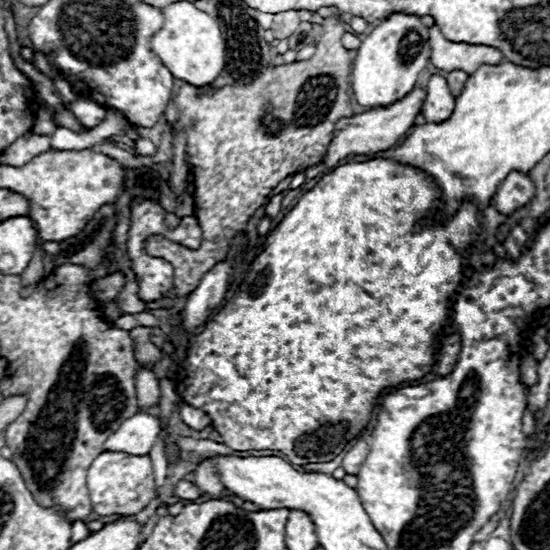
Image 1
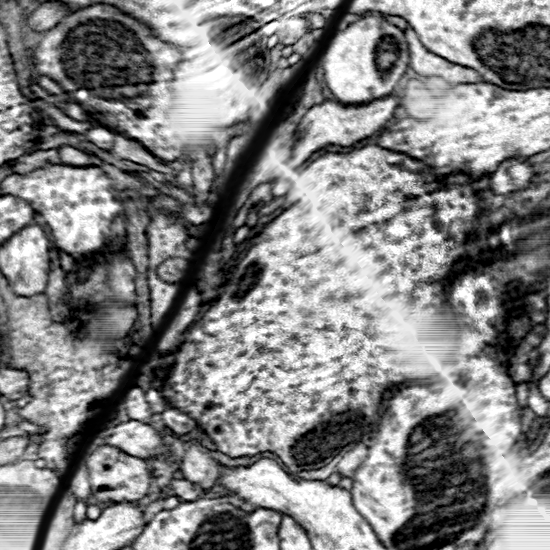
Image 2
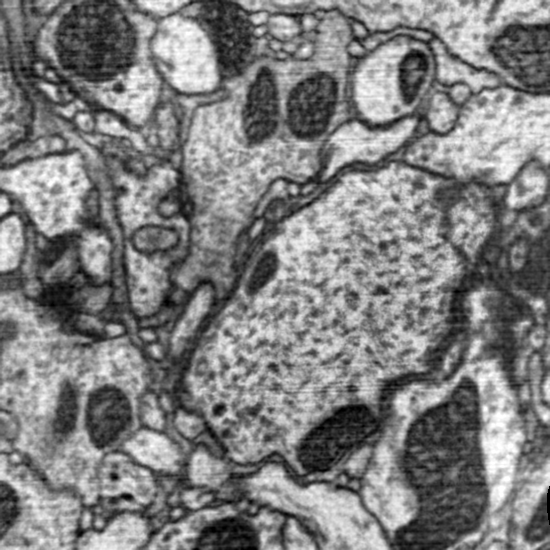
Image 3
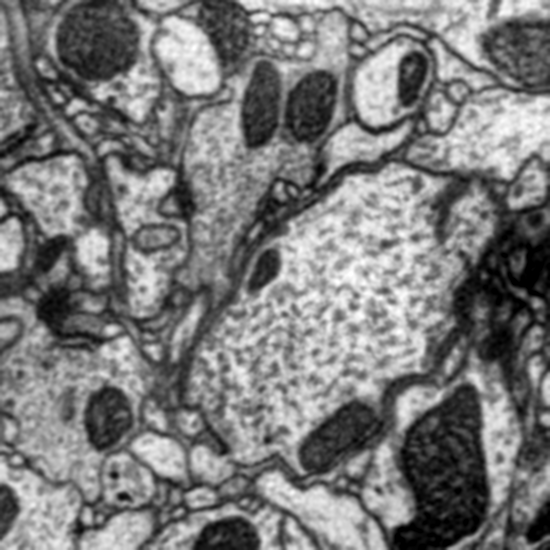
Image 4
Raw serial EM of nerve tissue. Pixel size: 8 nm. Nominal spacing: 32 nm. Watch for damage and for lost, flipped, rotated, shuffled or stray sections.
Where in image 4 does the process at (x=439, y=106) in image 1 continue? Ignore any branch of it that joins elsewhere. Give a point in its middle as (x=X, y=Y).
(x=440, y=113)

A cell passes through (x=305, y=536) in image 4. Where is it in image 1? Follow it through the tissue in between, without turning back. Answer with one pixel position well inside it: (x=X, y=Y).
(x=301, y=536)

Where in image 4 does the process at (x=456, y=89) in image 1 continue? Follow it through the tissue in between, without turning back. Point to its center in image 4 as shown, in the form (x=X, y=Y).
(x=457, y=91)

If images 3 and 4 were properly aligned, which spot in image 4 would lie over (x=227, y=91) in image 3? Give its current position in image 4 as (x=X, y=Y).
(x=227, y=91)

